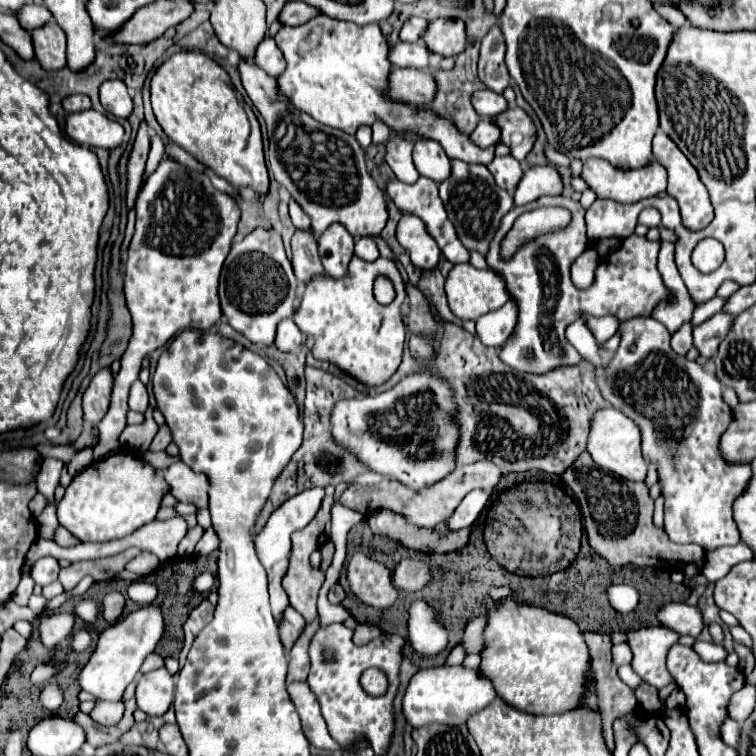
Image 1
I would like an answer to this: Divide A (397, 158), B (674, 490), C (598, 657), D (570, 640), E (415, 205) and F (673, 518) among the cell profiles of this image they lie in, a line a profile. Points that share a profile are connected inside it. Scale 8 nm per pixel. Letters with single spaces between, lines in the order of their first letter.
A
B F
C
D
E

